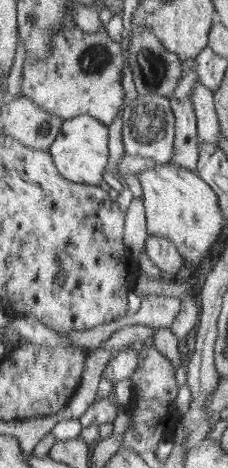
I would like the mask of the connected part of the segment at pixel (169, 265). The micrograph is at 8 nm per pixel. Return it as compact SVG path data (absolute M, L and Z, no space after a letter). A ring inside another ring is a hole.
M148 236L145 240L144 250L146 258L168 279L179 271L183 259L178 254L175 245L169 240Z

